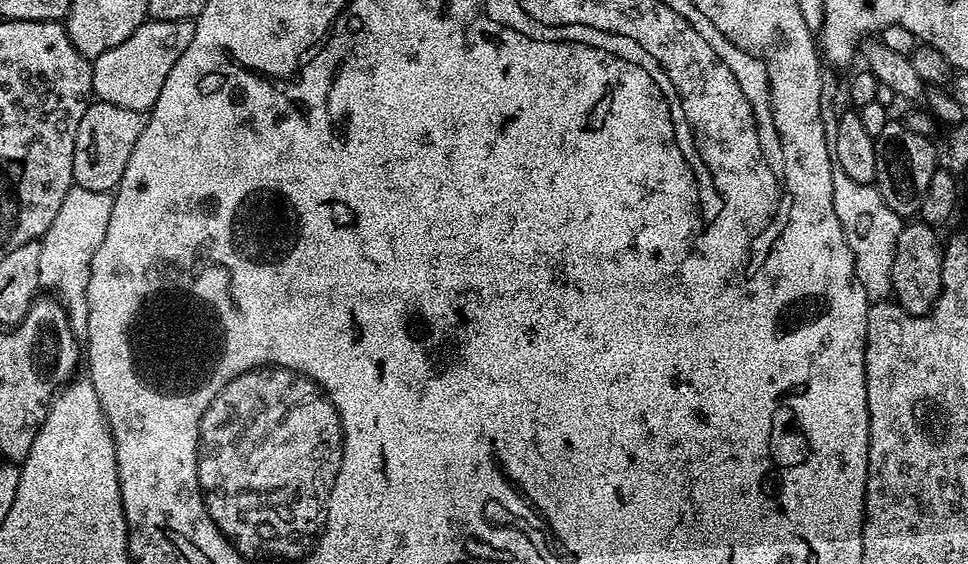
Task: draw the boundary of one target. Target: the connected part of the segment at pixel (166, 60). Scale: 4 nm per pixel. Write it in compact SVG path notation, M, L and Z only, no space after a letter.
M147 19L114 50L106 50L106 54L92 60L92 95L101 104L122 106L122 110L149 113L158 102L158 94L162 94L162 86L166 82L166 74L174 70L174 62L182 58L186 46L190 46L190 38L194 38L195 23L190 20L162 22Z

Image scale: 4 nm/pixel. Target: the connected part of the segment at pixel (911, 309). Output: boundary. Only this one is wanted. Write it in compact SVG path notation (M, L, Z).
M908 222L901 227L898 242L894 246L892 263L892 296L895 303L910 314L924 316L931 310L940 297L942 287L942 262L944 244L935 227L923 222Z

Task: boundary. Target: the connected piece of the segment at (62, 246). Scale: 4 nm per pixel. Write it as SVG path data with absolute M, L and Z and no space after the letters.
M73 186L66 194L66 198L62 198L62 206L54 217L54 222L50 222L46 234L40 240L38 270L41 285L45 289L53 288L48 290L51 290L55 299L63 304L68 312L70 326L77 334L88 331L90 264L98 246L102 246L102 238L106 238L106 226L110 226L112 198L112 192L99 192Z

